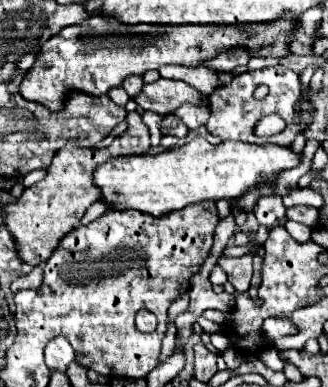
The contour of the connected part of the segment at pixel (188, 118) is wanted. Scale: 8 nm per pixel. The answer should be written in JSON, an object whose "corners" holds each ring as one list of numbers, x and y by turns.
{"corners":[[184,104,178,112,172,112,174,116,178,116,180,120,184,120,184,124,194,130,202,124,206,124,206,120,210,118,210,108,208,106,192,106,192,104]]}

